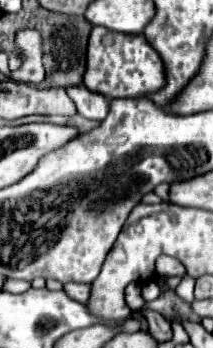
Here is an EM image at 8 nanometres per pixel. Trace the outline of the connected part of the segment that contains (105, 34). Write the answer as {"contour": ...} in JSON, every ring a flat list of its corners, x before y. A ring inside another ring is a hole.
{"contour":[[93,27,89,37,89,49,87,49,87,71,83,77,83,85,89,91,101,93,107,99,143,97,161,91,165,83,167,83,165,63,161,61,161,55,147,43,143,35,125,37,109,29]]}

